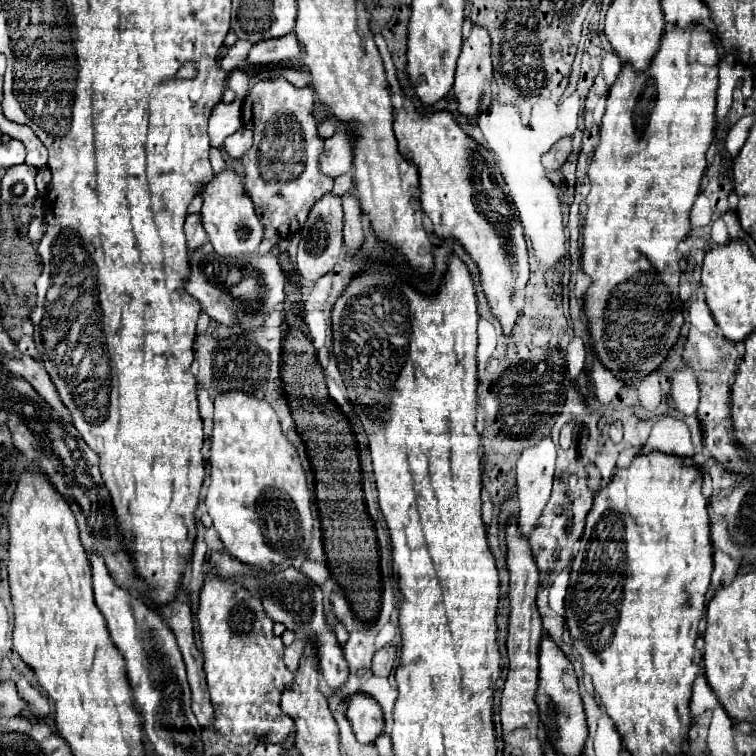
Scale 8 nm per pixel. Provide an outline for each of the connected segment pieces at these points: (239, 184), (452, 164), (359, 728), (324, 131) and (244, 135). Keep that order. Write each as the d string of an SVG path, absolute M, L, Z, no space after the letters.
M222 170L214 174L206 184L202 184L200 196L204 200L202 210L200 210L202 226L214 250L218 254L228 254L228 256L254 254L258 250L258 244L264 238L264 226L258 220L258 216L254 214L254 206L244 188L242 176L234 170Z
M404 98L404 108L396 110L396 120L394 120L394 132L400 142L402 152L414 160L418 172L420 172L420 190L422 190L422 210L432 222L434 234L440 240L454 240L458 242L470 258L478 266L480 274L480 288L488 300L492 316L500 322L502 334L506 338L512 336L512 328L520 316L518 308L512 306L512 294L520 288L526 286L530 270L528 270L528 248L526 240L522 234L522 226L518 222L518 210L514 206L514 200L508 192L508 186L494 164L492 152L470 140L460 126L456 124L454 116L450 112L418 112L414 108L414 102Z
M350 696L346 718L350 720L360 744L372 744L384 732L384 712L380 704L370 696Z
M334 118L324 120L324 122L320 122L320 124L318 124L318 134L320 137L327 139L336 132L336 128L338 128L338 126L340 126L340 122L338 122L338 120L334 120Z
M242 126L238 132L234 132L232 136L226 138L224 148L226 148L226 152L232 158L242 158L244 152L250 150L250 144L252 144L252 132L250 132L250 129Z

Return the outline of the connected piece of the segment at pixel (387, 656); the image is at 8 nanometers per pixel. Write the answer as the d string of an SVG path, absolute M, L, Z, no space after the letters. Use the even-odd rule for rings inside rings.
M386 644L384 648L380 648L380 650L374 654L372 672L374 672L376 676L390 674L390 672L392 672L392 666L394 666L394 660L396 660L396 646L394 646L394 644Z

